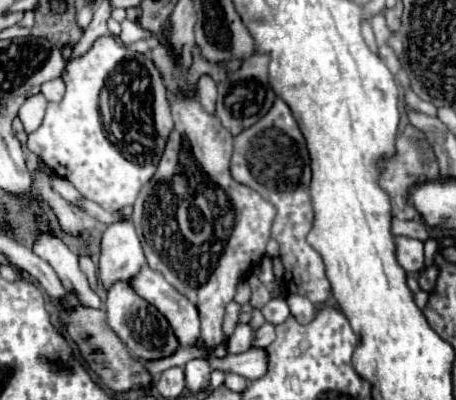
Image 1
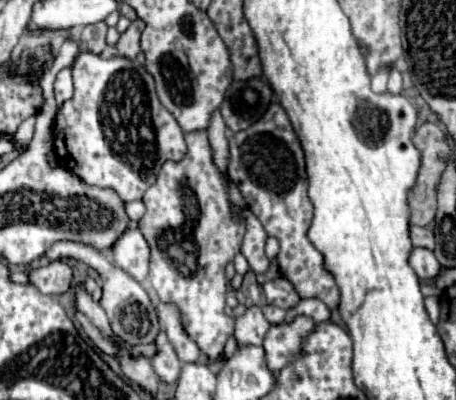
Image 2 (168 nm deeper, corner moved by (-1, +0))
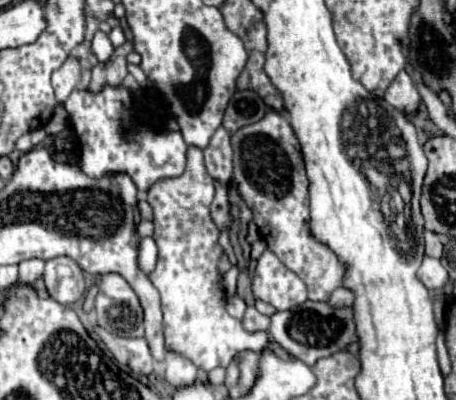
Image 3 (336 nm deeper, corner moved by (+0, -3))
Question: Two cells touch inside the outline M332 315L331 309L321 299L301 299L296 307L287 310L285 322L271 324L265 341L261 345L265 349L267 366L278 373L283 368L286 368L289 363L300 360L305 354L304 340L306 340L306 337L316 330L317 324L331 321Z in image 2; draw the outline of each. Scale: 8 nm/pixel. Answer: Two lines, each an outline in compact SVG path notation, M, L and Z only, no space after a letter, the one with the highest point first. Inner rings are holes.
M309 298L301 299L296 307L287 310L285 323L292 322L298 315L306 315L312 317L317 324L331 321L333 312L321 299Z
M298 315L290 323L271 324L261 345L265 349L267 366L275 372L304 356L304 340L316 330L317 321Z

